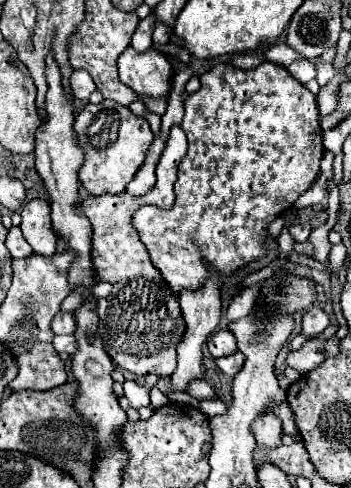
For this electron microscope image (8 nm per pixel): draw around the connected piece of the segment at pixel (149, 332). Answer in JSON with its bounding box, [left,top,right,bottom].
[79,126,187,378]

